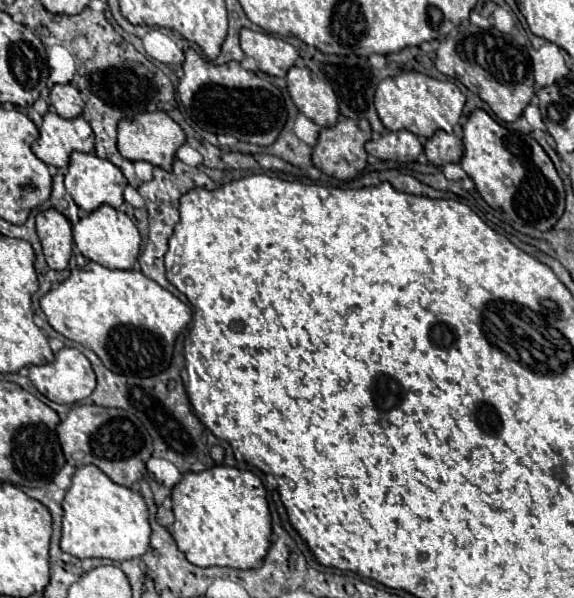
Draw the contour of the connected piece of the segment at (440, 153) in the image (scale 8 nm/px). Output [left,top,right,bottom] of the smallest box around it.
[424,131,464,167]

